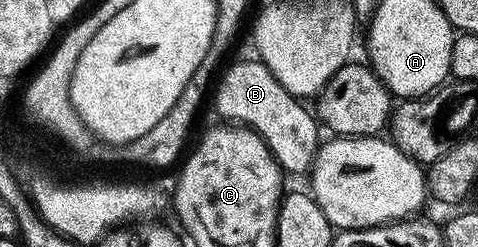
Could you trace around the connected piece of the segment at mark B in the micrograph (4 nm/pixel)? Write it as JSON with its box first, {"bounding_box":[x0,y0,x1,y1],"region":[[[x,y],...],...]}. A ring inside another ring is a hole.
{"bounding_box":[213,60,319,175],"region":[[[261,60],[238,62],[226,75],[221,75],[213,95],[219,119],[239,127],[253,130],[266,141],[266,147],[287,175],[302,174],[311,169],[318,156],[319,123],[315,115],[305,110],[303,103],[286,91],[284,84],[272,76],[272,72]],[[222,82],[222,83],[221,83]],[[218,90],[218,95],[217,94]],[[315,122],[315,123],[314,123]]]}

